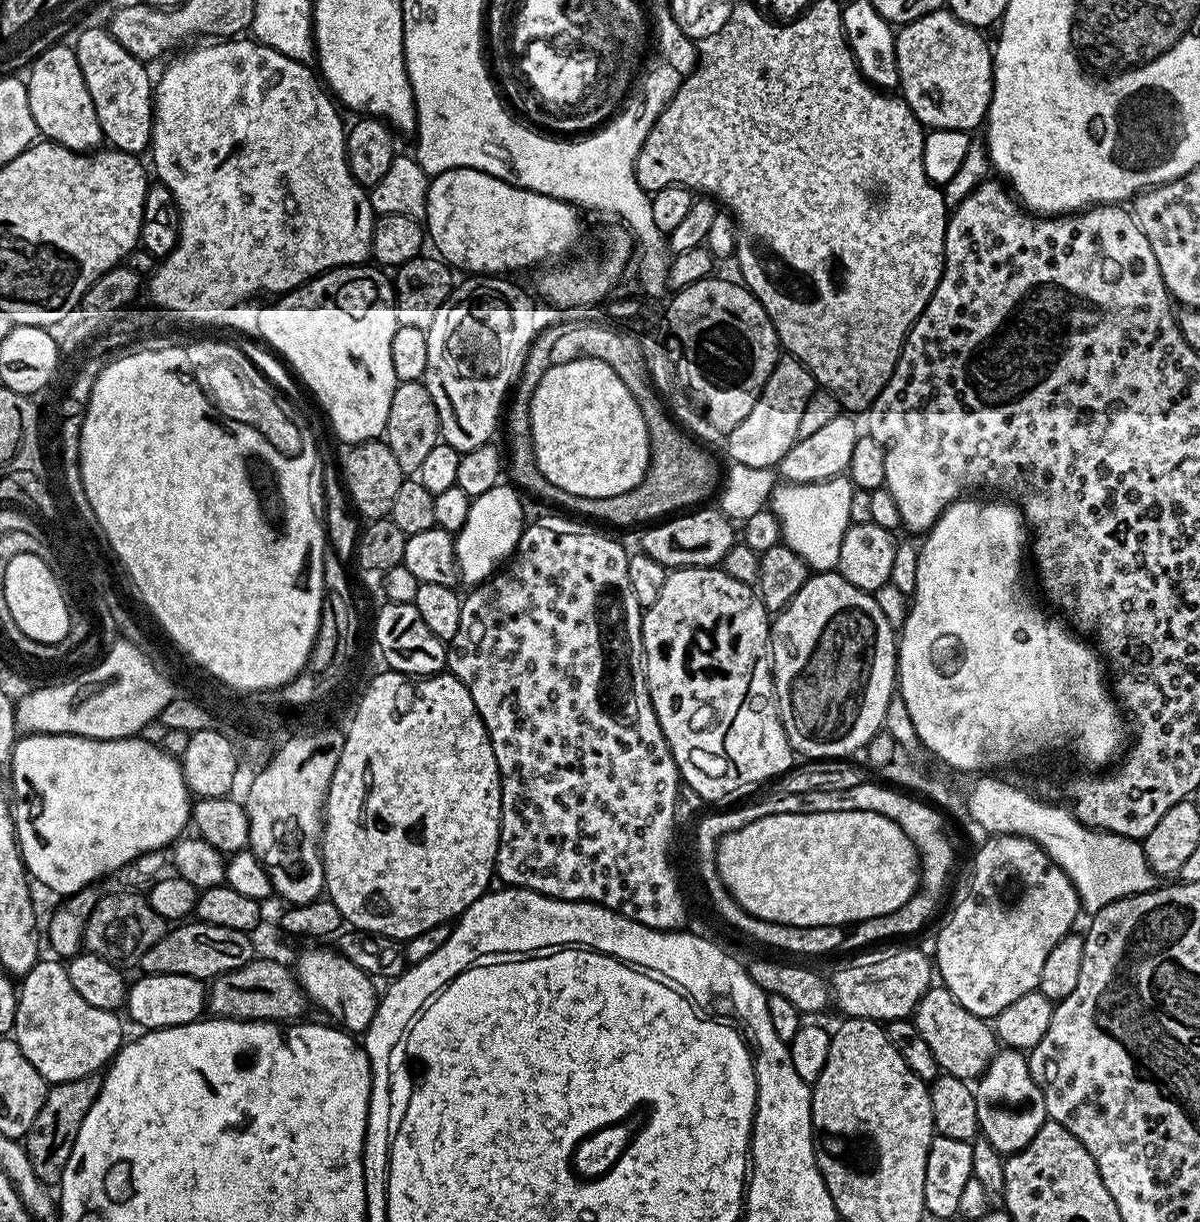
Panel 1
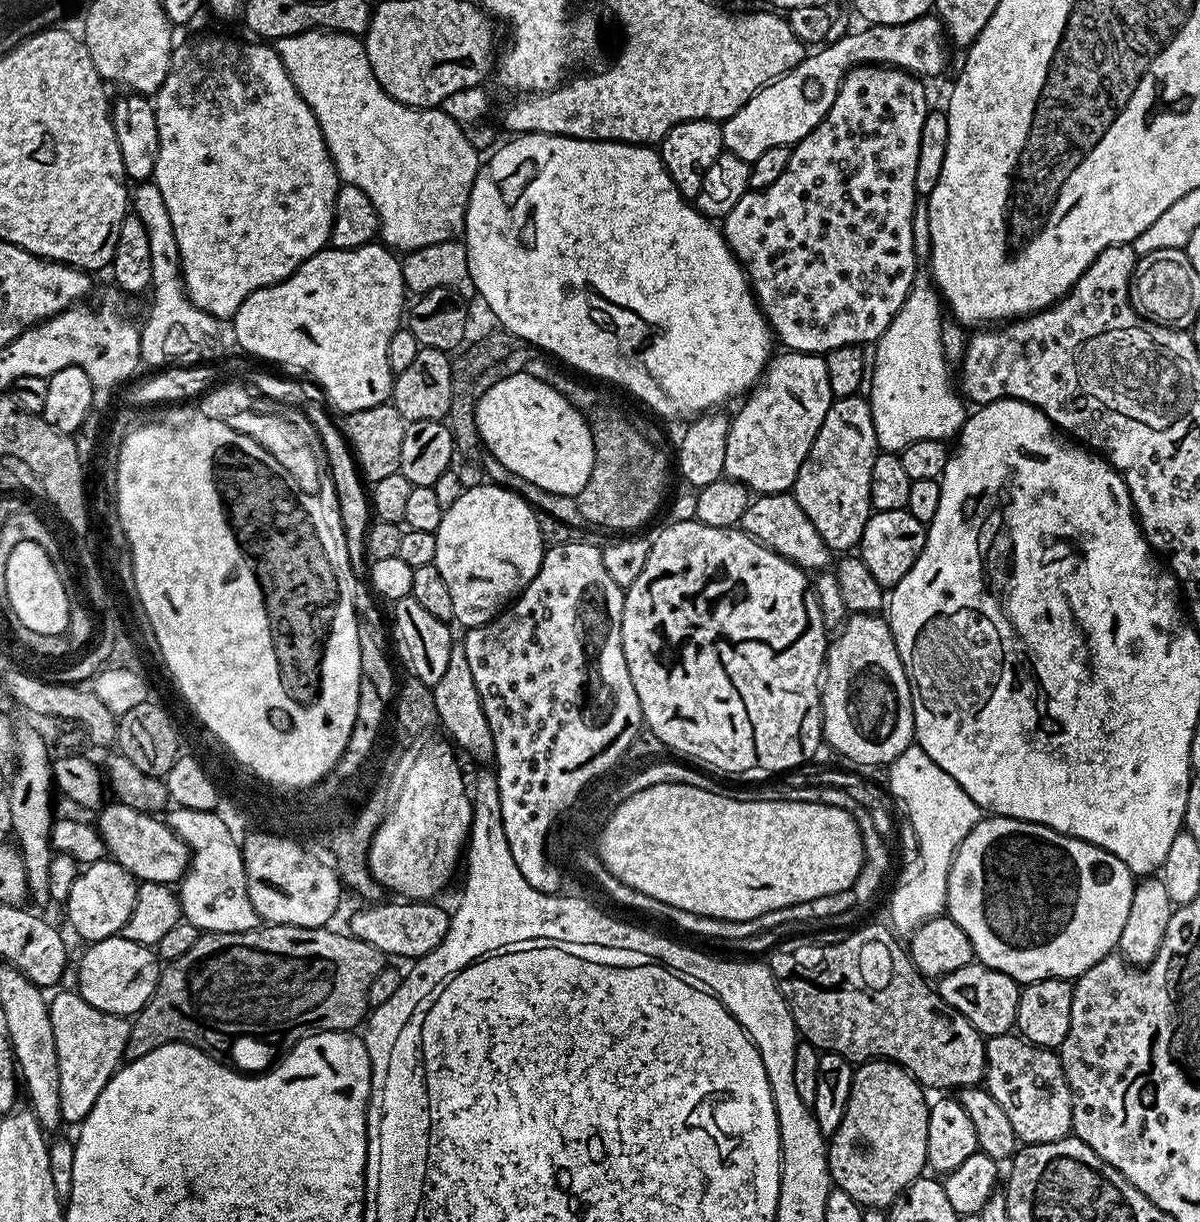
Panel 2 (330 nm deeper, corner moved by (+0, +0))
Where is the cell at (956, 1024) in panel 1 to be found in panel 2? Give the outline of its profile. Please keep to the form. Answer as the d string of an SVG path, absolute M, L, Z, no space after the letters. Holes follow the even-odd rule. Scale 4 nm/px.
M1019 1034L987 1037L984 1049L988 1067L984 1070L984 1080L989 1094L1006 1110L1006 1115L1014 1126L1014 1134L1021 1145L1045 1144L1065 1139L1072 1132L1072 1091L1066 1082L1059 1055L1051 1048L1039 1048Z

